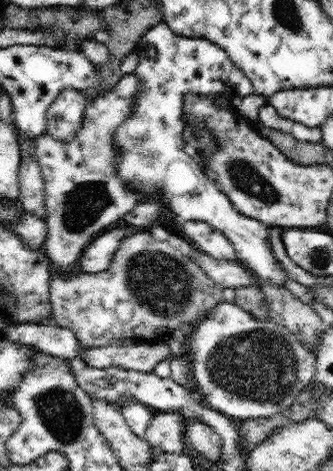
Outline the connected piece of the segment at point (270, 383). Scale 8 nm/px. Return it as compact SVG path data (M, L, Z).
M231 303L216 304L188 337L191 381L209 407L234 419L286 413L303 387L314 382L316 345L301 343L286 327L255 319Z

